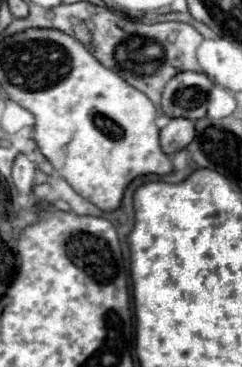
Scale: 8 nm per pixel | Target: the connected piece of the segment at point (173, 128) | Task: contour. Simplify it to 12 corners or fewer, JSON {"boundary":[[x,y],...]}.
{"boundary":[[170,119],[160,131],[166,155],[188,147],[196,131],[190,119]]}

